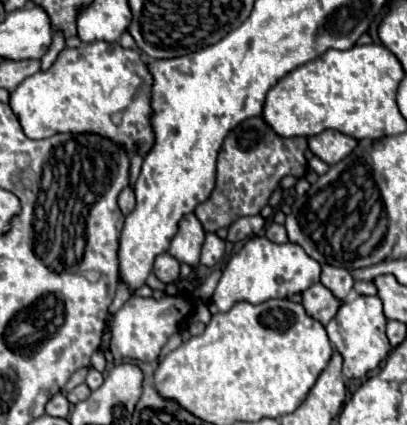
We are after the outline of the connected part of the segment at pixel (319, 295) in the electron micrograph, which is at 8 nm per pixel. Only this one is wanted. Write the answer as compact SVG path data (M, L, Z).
M320 282L314 284L314 286L310 286L310 288L304 292L304 298L302 298L302 304L304 304L306 312L308 312L312 318L320 320L322 324L330 322L330 320L336 316L336 312L338 312L338 308L342 306L342 302L344 302L344 300L334 298L334 294L332 294L326 286L322 286Z

